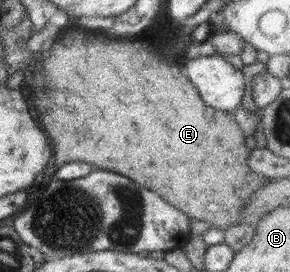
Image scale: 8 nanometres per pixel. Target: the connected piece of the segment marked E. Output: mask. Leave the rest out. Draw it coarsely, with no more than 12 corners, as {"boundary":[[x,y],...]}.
{"boundary":[[62,34],[23,87],[56,164],[238,225],[270,180],[140,40]]}

